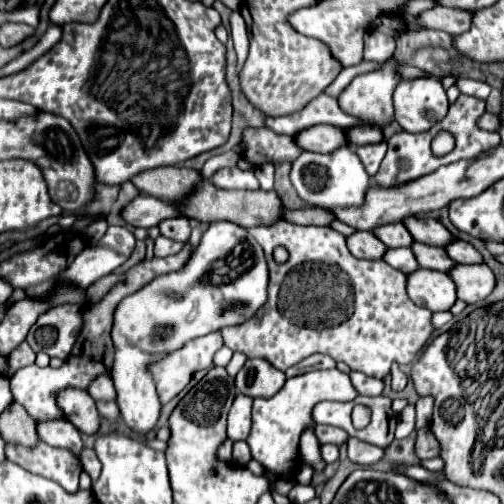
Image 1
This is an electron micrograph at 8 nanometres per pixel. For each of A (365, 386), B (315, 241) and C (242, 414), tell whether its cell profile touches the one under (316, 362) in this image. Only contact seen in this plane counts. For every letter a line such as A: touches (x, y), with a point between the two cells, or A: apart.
A: apart
B: touches (311, 355)
C: apart

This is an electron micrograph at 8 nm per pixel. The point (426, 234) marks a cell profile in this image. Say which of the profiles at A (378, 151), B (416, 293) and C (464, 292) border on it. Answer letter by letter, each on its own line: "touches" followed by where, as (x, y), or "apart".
A: apart
B: apart
C: apart

